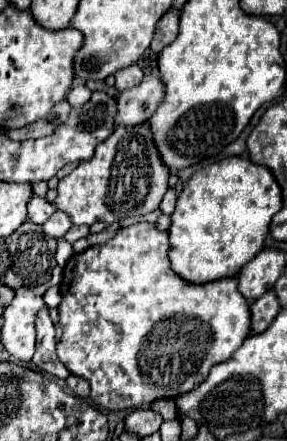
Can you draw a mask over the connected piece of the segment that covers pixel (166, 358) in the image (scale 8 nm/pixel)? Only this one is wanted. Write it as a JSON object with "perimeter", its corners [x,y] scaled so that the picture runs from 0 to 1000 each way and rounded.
{"perimeter":[[[474,506],[474,510],[432,515],[425,524],[411,524],[404,537],[383,542],[376,551],[321,556],[293,574],[258,578],[223,605],[216,687],[202,696],[223,755],[195,782],[195,800],[202,800],[202,814],[230,828],[230,837],[251,850],[272,850],[314,868],[321,909],[362,927],[383,927],[383,932],[488,927],[488,923],[516,923],[523,914],[537,914],[551,905],[613,905],[627,896],[669,887],[676,878],[690,878],[725,855],[725,841],[739,828],[787,819],[850,778],[850,769],[871,760],[871,696],[864,696],[864,683],[843,678],[843,669],[829,660],[829,637],[822,633],[760,633],[760,637],[711,642],[711,646],[662,646],[648,637],[634,637],[599,615],[592,592],[585,592],[585,565],[592,565],[585,528],[551,524],[537,506]]]}

